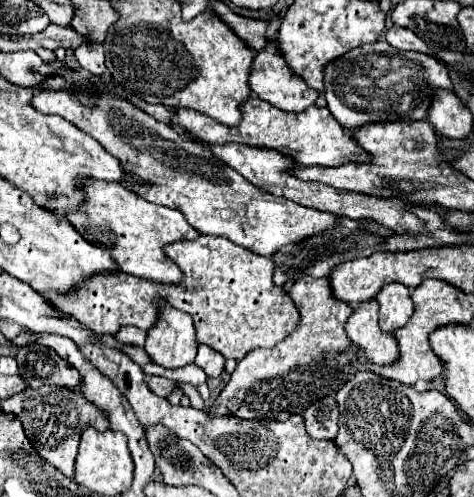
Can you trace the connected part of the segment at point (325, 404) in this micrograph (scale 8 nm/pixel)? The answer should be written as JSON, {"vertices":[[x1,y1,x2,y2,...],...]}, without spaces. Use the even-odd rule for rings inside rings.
{"vertices":[[325,396,317,400,303,412,305,430,315,440,333,440,337,430,337,418,339,418,339,410,333,396]]}

